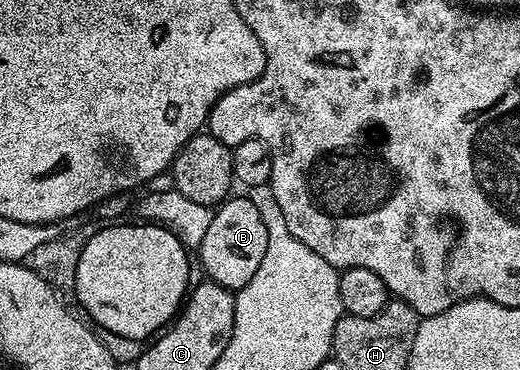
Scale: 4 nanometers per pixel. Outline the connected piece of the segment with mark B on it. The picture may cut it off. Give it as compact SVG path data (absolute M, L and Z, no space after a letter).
M248 195L230 196L216 206L211 227L203 239L199 256L205 268L204 276L230 291L243 288L251 283L251 275L259 271L259 263L263 263L263 255L267 251L267 226L263 223L263 215L251 203Z

